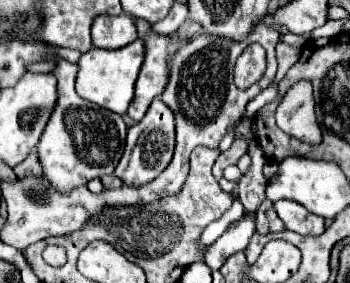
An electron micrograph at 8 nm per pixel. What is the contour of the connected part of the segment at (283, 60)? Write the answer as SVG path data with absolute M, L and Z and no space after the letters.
M278 43L276 45L276 61L278 61L278 71L276 71L276 77L274 77L274 81L272 81L272 85L274 83L278 83L284 75L286 75L286 71L298 61L298 57L296 57L296 53L300 53L300 49L298 47L290 47L290 45L286 45L286 43Z

